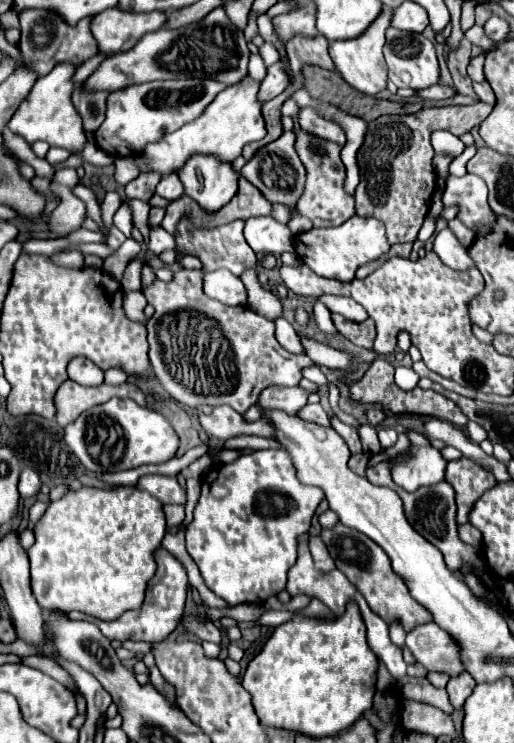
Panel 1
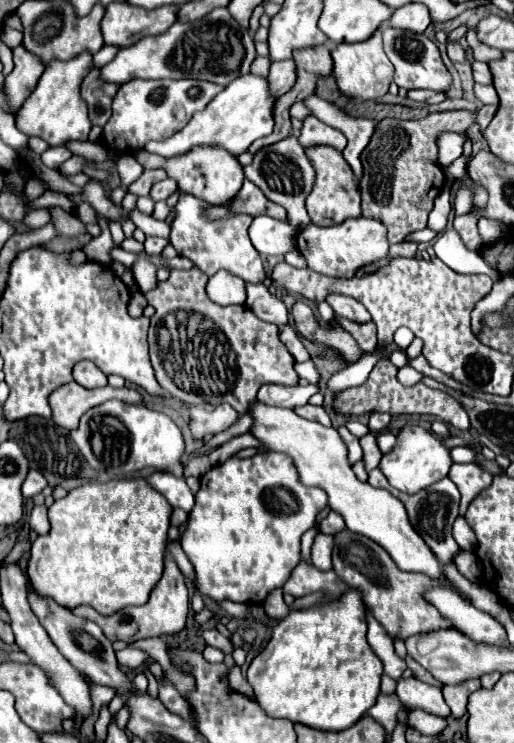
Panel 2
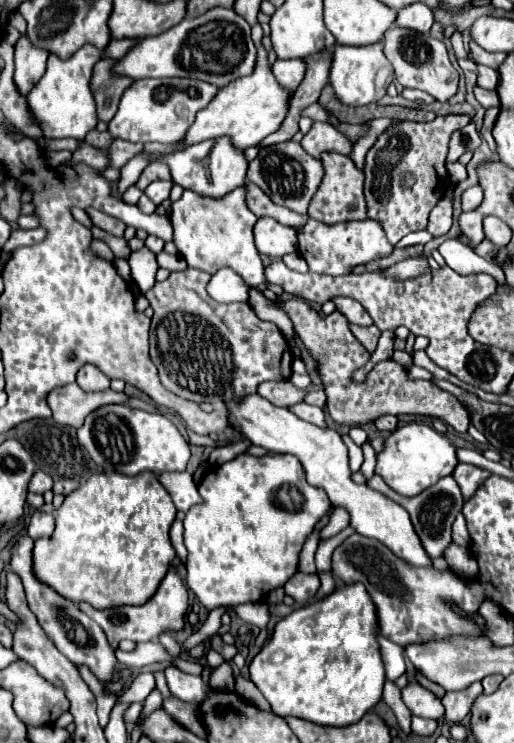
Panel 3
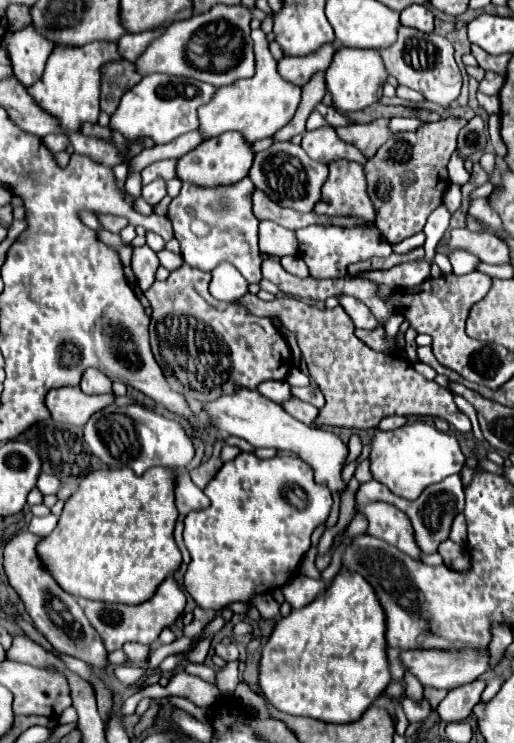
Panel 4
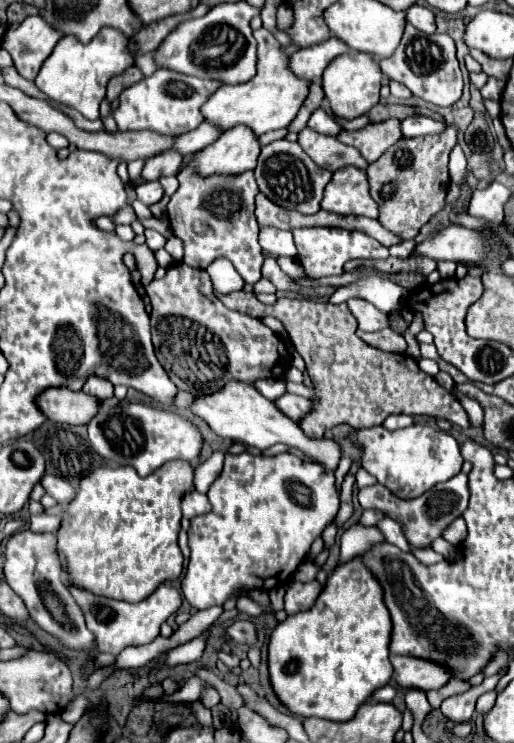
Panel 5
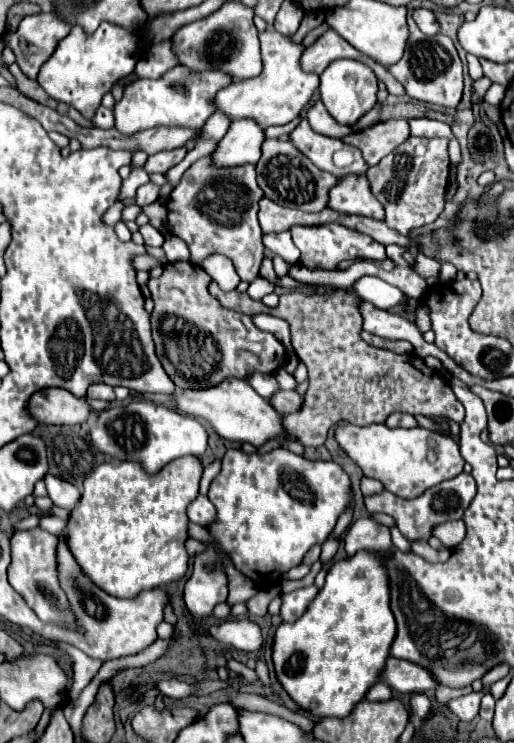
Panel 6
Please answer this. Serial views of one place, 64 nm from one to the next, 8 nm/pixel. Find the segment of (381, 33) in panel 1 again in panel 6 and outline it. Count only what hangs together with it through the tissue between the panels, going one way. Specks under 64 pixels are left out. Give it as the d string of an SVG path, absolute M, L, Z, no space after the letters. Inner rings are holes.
M334 60L324 74L320 76L320 100L324 102L330 116L346 126L352 126L360 116L364 116L368 110L372 110L378 102L378 78L372 72L370 66L366 66L360 60Z

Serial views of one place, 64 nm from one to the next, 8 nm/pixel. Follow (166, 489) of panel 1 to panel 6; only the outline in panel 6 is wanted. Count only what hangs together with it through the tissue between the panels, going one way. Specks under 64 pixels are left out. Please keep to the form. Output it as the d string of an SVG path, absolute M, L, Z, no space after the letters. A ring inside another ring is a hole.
M196 496L196 500L192 500L186 508L188 512L188 520L190 522L196 522L200 526L208 526L214 516L216 516L216 510L214 510L214 504L208 500L208 496Z

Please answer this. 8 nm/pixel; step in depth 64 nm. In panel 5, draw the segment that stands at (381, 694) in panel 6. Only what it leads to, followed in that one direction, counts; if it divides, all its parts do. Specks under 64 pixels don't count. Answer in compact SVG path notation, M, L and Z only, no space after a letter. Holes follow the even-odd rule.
M387 684L386 686L383 686L382 688L376 690L374 694L371 696L372 701L374 702L392 702L396 695L396 688L392 686L391 684Z

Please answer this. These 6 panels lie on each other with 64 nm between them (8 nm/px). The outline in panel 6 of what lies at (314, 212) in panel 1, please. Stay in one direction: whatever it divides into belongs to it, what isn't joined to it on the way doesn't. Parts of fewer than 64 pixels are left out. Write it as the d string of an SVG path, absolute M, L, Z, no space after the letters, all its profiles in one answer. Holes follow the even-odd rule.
M342 176L328 194L328 208L342 214L384 220L382 204L372 196L366 176Z

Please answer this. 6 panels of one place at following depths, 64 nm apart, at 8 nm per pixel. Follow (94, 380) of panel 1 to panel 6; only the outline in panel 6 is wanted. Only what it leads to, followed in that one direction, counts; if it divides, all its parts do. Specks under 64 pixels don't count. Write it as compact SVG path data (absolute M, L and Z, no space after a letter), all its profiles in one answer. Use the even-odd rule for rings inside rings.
M90 384L88 398L100 398L100 400L114 400L114 390L108 384Z

